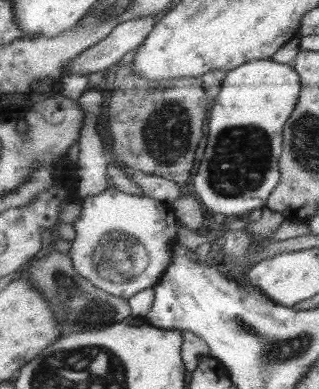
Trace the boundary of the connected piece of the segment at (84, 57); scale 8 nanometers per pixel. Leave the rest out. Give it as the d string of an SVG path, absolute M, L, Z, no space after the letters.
M137 17L137 19L131 19L127 22L121 22L117 24L109 35L99 40L99 42L93 44L93 46L85 49L81 54L75 56L73 60L69 60L69 64L65 66L65 73L59 73L55 77L58 79L63 75L73 75L79 73L79 75L88 75L91 73L97 73L97 71L103 71L103 69L109 69L111 65L116 65L121 58L129 53L132 49L138 48L151 33L153 26L155 25L155 17Z

